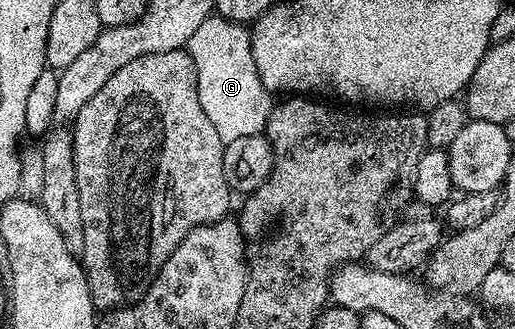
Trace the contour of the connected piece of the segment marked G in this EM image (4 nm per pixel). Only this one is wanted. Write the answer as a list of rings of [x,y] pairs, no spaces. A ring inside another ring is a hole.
[[[210,16],[207,20],[203,20],[203,24],[199,24],[195,36],[191,36],[187,47],[197,73],[199,104],[203,104],[203,112],[207,112],[207,120],[211,120],[211,124],[215,124],[215,132],[219,132],[221,141],[224,143],[239,140],[239,136],[251,136],[251,128],[257,126],[257,124],[251,124],[251,100],[271,100],[271,95],[265,89],[261,74],[255,68],[255,56],[249,47],[250,35],[246,31],[245,34],[241,31],[244,29],[237,28],[234,29],[237,31],[230,38],[221,38],[221,29],[226,29],[226,26],[224,18]]]

